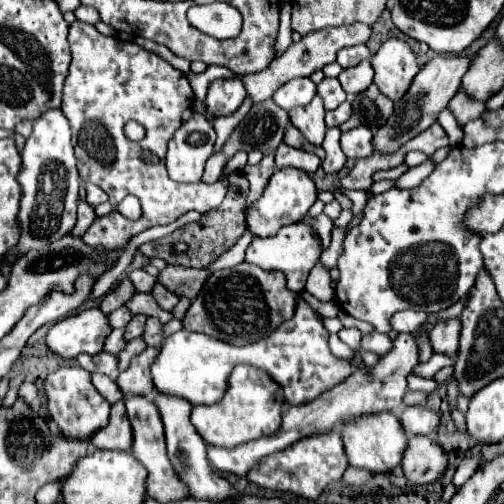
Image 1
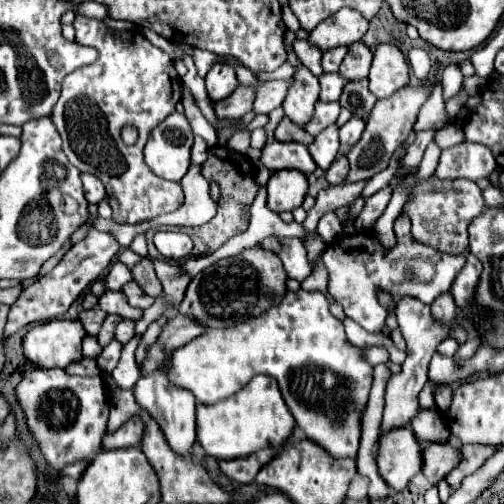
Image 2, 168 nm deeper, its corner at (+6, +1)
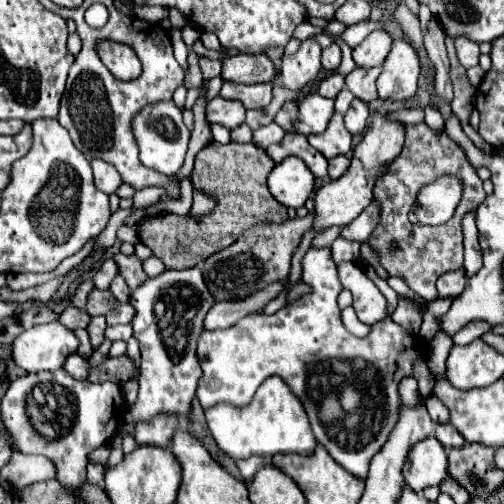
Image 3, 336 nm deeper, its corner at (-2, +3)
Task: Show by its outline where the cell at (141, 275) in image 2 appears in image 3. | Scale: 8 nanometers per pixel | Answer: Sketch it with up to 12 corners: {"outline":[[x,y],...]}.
{"outline":[[118,252],[114,262],[130,290],[148,278],[134,254]]}

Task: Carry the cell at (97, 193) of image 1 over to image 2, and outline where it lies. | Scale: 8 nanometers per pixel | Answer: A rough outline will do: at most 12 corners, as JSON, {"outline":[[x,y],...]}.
{"outline":[[82,174],[84,196],[98,204],[106,198],[102,182],[92,174]]}

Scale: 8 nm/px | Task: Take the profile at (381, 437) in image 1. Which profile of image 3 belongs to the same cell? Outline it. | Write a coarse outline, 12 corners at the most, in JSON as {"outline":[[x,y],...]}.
{"outline":[[434,436],[412,448],[404,478],[414,492],[440,486],[448,456]]}

